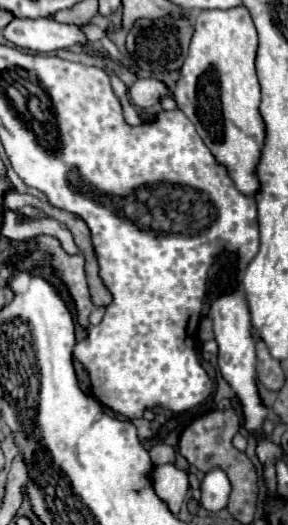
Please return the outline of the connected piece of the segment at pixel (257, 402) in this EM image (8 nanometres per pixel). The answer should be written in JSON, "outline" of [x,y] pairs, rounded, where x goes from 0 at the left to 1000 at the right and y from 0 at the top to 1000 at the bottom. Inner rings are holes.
{"outline":[[[809,552],[802,560],[774,560],[753,571],[740,571],[740,579],[726,587],[726,602],[740,610],[740,632],[747,632],[747,648],[760,655],[760,705],[837,762],[844,789],[851,789],[851,815],[865,823],[899,823],[913,811],[927,777],[906,770],[906,758],[899,758],[892,735],[885,735],[892,682],[885,682],[885,648],[872,636],[858,571],[830,552]]]}

